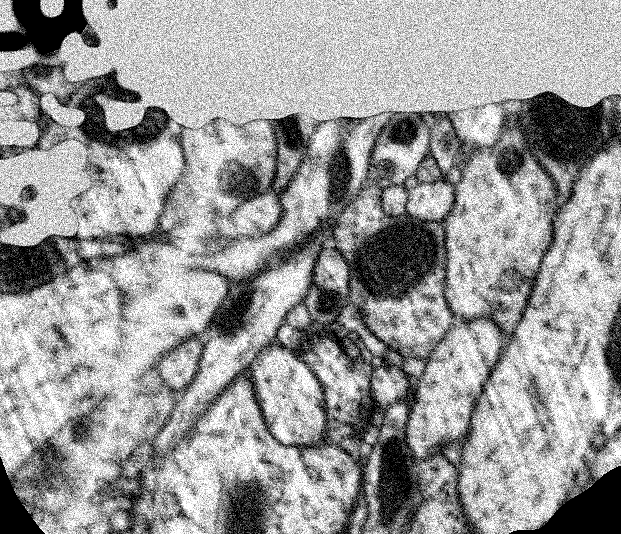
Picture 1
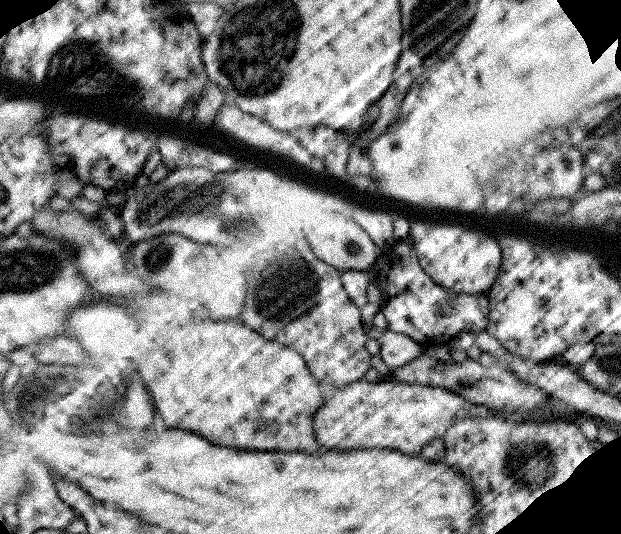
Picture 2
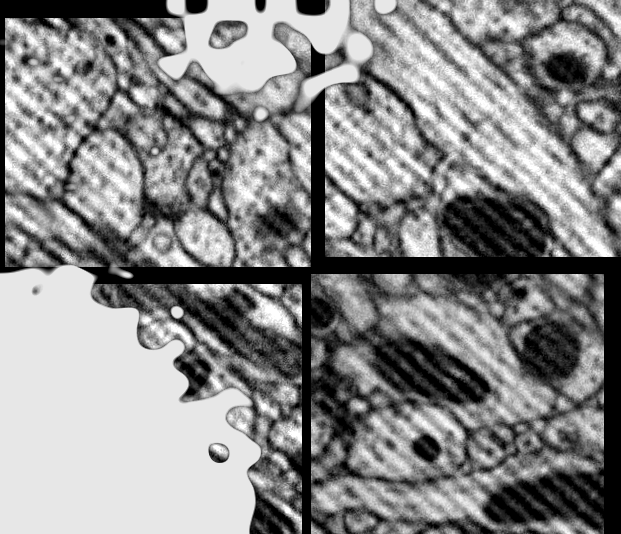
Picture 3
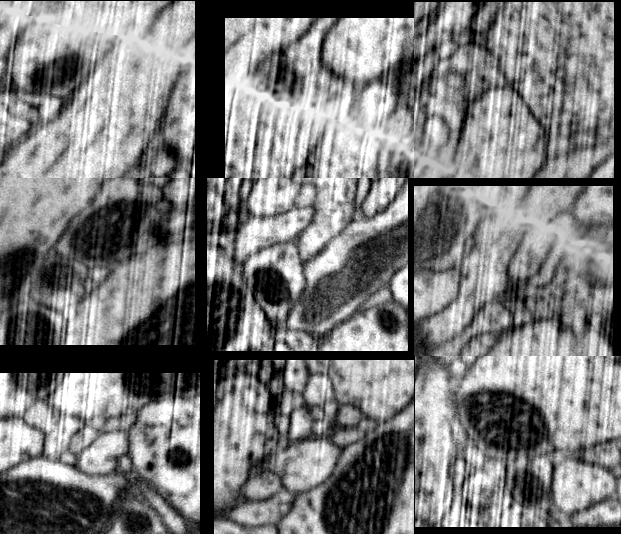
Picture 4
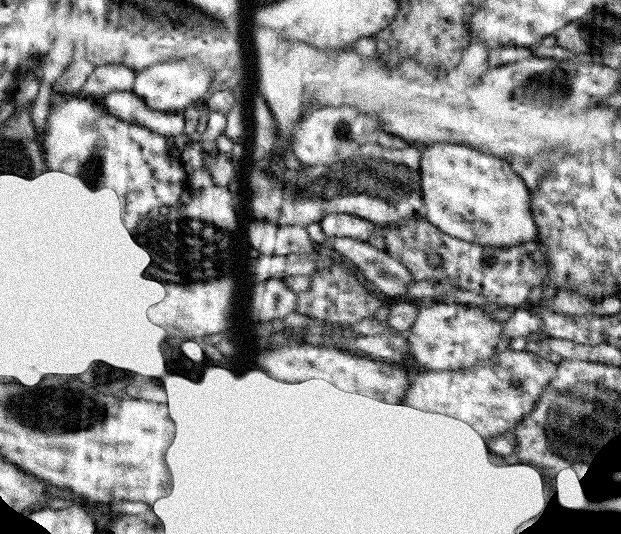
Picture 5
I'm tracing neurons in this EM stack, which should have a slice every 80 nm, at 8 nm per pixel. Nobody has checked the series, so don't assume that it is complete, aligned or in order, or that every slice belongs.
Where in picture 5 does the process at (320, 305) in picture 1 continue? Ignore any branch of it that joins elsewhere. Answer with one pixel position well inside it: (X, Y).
(339, 226)

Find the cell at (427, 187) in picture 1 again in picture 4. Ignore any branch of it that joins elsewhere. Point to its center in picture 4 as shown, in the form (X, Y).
(273, 194)

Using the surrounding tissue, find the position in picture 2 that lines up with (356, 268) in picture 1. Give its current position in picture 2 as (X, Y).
(313, 259)

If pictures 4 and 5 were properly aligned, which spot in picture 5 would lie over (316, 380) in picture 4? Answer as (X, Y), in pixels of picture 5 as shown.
(223, 147)

